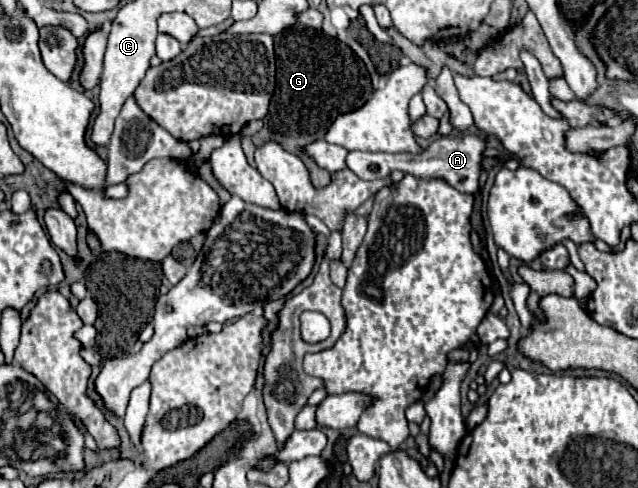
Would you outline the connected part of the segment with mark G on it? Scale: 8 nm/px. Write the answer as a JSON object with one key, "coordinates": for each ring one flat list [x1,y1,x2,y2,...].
{"coordinates":[[290,26,274,36,276,48,276,90,270,102,270,112,264,118,264,126,254,134,254,146,262,146,272,136,280,136,282,148,302,158,310,172,310,180,316,188,324,188,330,182,330,172,314,164,312,158,302,154,302,146,310,140,324,136,326,126,342,112,360,108,372,94,370,76,362,60,340,40,304,26]]}

